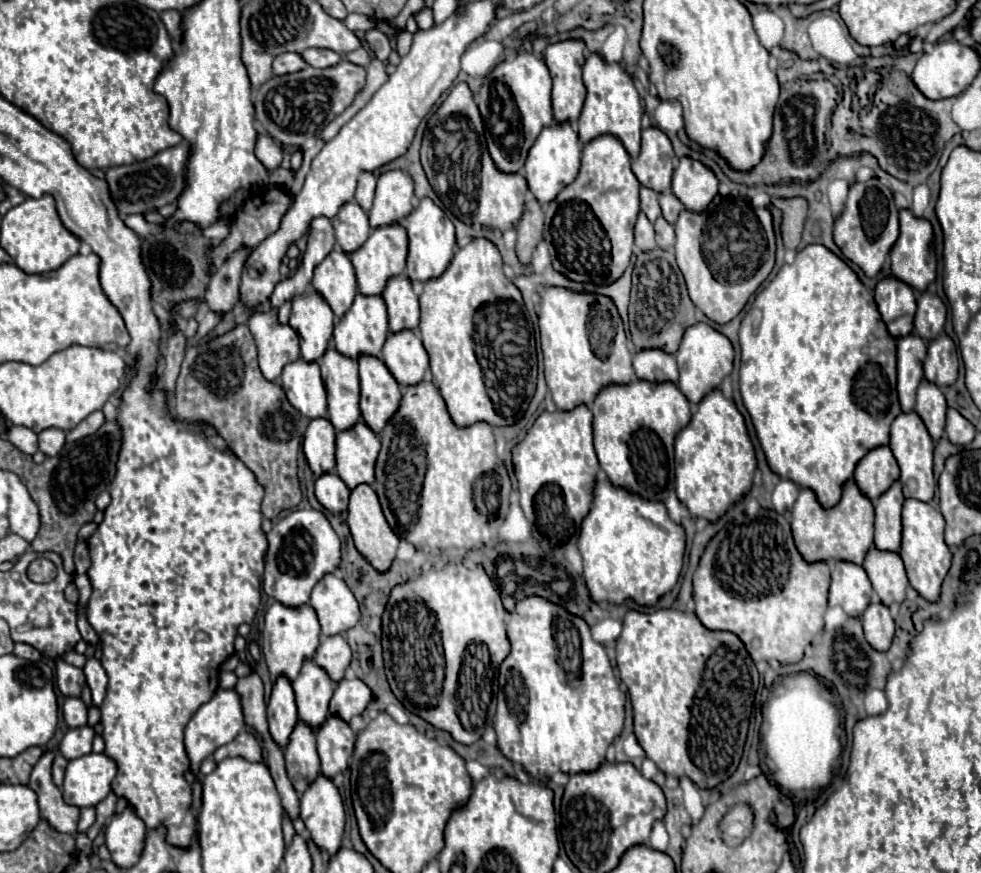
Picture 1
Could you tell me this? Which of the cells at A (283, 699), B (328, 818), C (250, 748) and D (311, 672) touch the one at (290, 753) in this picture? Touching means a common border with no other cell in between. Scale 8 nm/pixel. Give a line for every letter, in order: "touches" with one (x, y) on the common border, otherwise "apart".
A: touches (290, 735)
B: touches (311, 783)
C: apart
D: touches (307, 725)

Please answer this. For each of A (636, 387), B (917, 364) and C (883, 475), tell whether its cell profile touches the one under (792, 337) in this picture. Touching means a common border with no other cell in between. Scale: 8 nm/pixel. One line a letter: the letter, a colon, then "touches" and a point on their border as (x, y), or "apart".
A: apart
B: touches (896, 377)
C: touches (865, 455)

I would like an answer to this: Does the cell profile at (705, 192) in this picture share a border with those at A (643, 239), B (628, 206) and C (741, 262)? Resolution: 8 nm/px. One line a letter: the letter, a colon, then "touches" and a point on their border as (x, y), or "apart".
A: apart
B: apart
C: touches (704, 209)

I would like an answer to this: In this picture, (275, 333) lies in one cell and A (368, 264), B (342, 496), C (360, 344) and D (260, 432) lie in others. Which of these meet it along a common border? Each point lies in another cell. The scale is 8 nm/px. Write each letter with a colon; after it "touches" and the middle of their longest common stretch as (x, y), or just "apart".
A: apart
B: apart
C: apart
D: touches (257, 357)

